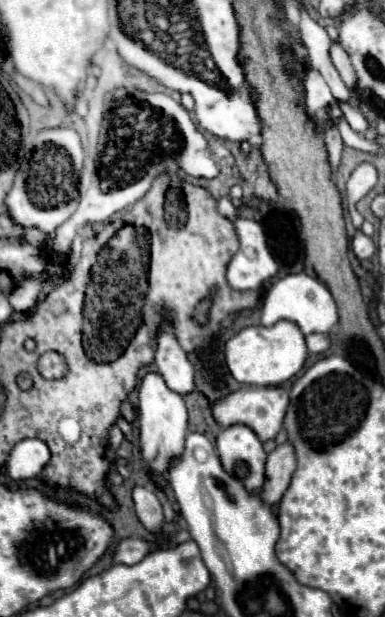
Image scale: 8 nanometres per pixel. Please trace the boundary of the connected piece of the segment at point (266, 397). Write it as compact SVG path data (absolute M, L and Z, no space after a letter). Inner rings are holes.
M242 387L232 393L226 393L210 403L212 417L220 427L230 427L230 425L248 425L262 443L274 439L278 431L282 429L282 419L288 407L288 391L282 387Z

